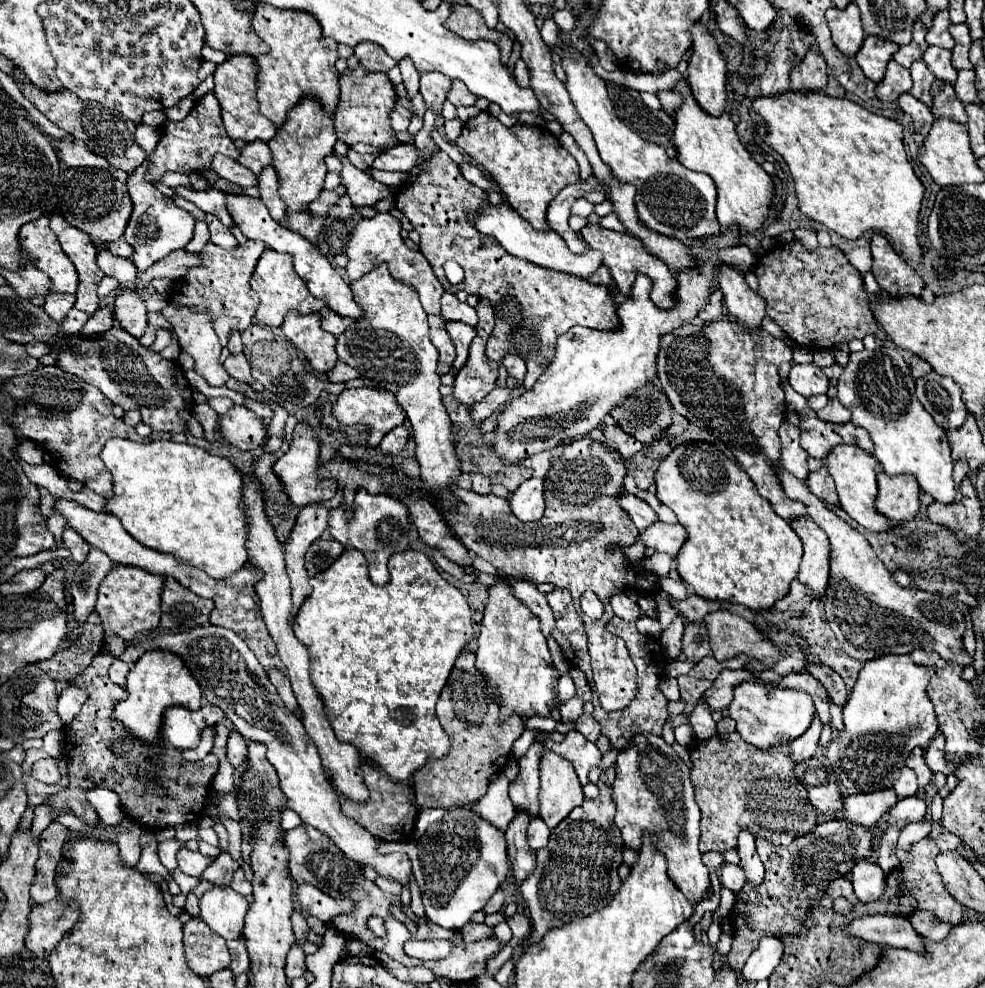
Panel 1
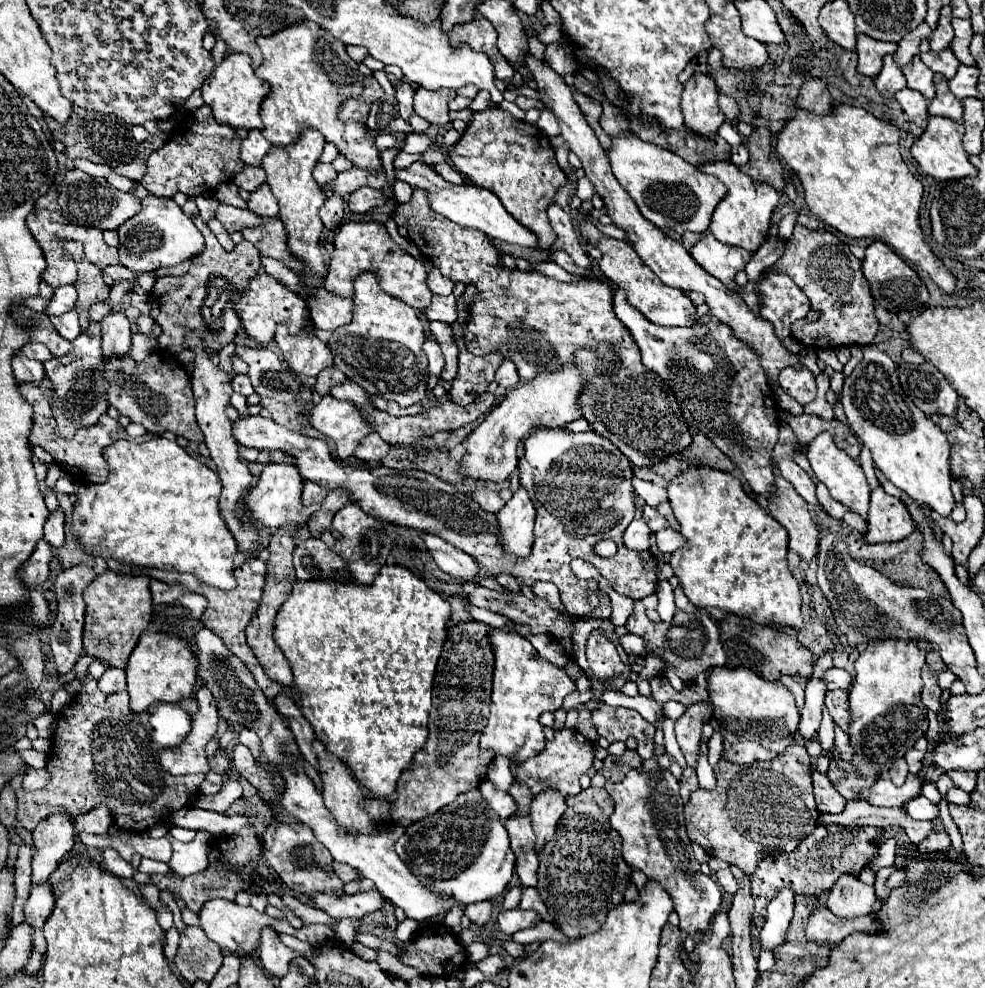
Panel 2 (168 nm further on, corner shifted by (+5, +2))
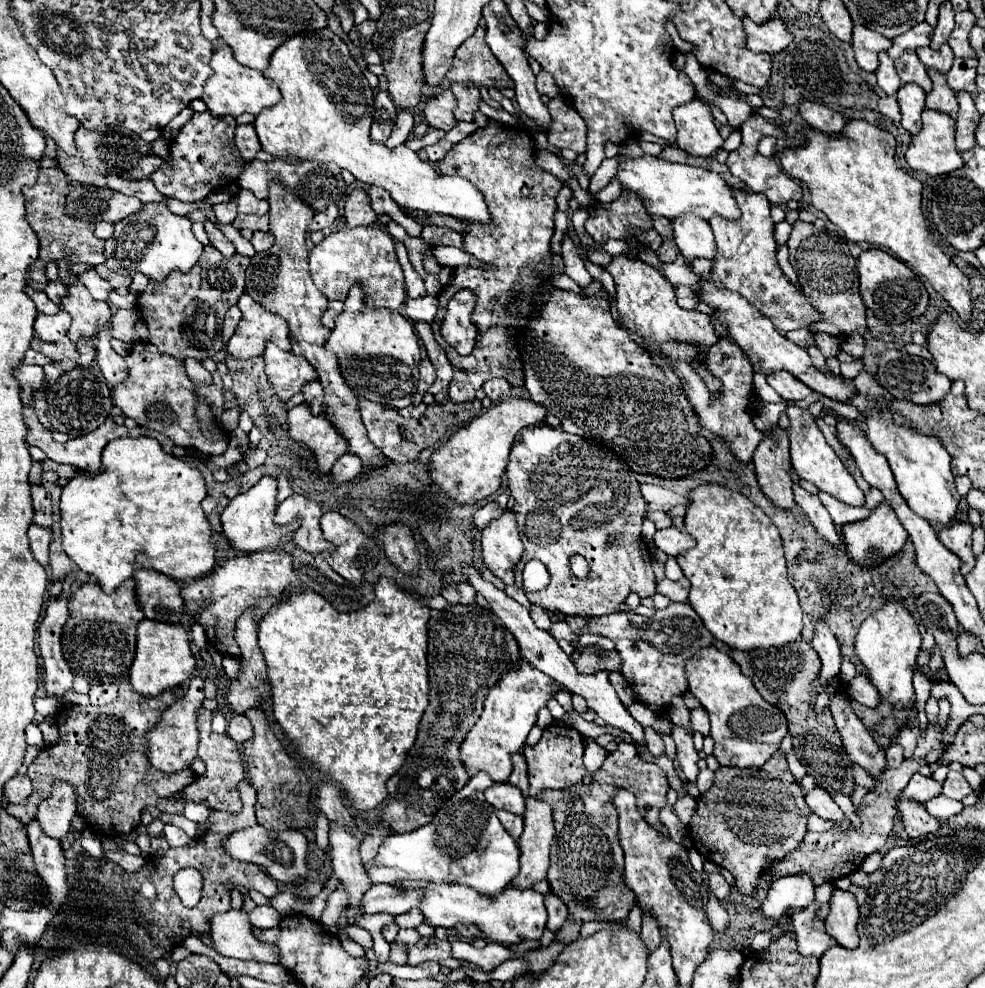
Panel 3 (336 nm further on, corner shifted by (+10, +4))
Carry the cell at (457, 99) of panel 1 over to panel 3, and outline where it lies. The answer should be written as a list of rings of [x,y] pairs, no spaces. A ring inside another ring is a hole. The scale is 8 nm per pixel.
[[[450,84],[450,90],[456,96],[456,110],[458,110],[458,120],[472,120],[472,114],[478,110],[478,102],[480,102],[480,92],[478,86],[474,84]]]

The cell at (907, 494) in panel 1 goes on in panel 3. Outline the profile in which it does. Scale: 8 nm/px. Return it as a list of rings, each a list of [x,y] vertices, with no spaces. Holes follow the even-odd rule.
[[[880,502],[870,512],[868,518],[852,522],[852,524],[846,524],[842,528],[842,534],[844,534],[844,544],[848,548],[848,554],[858,564],[864,564],[864,566],[876,566],[876,564],[880,564],[884,558],[900,552],[902,546],[904,546],[904,542],[908,540],[908,532],[904,530],[904,526],[900,524],[900,520],[892,512],[892,506],[886,504],[886,502]]]

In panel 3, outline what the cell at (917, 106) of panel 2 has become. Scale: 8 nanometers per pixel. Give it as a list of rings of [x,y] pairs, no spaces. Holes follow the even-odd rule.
[[[904,84],[898,92],[898,104],[902,108],[902,126],[910,132],[910,134],[916,134],[920,128],[922,128],[922,120],[920,120],[920,114],[922,110],[926,108],[924,106],[924,90],[918,86],[918,84]]]

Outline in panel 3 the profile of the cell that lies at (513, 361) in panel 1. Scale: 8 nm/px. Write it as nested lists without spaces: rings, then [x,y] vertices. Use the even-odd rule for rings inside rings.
[[[490,378],[490,380],[484,382],[482,388],[484,388],[486,396],[488,396],[492,402],[498,402],[504,394],[508,394],[508,390],[510,390],[510,382],[504,380],[504,378]]]

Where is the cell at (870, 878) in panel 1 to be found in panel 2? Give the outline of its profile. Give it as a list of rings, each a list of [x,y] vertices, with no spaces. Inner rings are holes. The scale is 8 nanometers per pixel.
[[[851,874],[841,876],[827,894],[827,908],[839,918],[857,918],[871,914],[875,904],[873,886],[863,884]]]

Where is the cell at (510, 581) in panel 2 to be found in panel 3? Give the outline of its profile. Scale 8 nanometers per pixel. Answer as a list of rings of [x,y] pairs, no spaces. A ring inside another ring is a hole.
[[[506,508],[504,514],[482,530],[484,564],[504,584],[514,584],[514,566],[522,556],[522,540],[516,530],[516,514]]]

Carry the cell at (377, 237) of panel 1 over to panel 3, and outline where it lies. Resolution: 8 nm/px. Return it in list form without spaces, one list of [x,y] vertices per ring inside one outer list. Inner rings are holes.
[[[376,226],[342,228],[326,236],[310,252],[310,274],[316,288],[328,296],[328,300],[344,300],[352,284],[362,284],[370,308],[400,310],[406,302],[404,272],[396,258],[394,240],[386,230]]]

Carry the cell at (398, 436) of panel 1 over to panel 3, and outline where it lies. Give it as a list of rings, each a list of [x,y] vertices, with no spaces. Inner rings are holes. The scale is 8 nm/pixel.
[[[346,452],[344,456],[340,456],[340,458],[336,460],[336,464],[332,466],[330,474],[334,476],[334,484],[342,484],[342,482],[352,480],[354,476],[358,476],[362,470],[364,470],[362,460],[360,460],[356,454]]]

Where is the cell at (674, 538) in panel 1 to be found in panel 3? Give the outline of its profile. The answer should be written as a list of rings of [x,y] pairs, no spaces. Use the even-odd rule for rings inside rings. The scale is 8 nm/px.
[[[670,526],[670,528],[658,530],[654,534],[654,544],[662,552],[666,552],[668,556],[678,556],[680,552],[684,552],[684,550],[688,550],[688,548],[694,546],[694,538],[688,536],[688,532],[682,532],[682,530]]]

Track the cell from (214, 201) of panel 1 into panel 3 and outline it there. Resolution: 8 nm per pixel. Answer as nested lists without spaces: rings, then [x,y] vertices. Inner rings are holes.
[[[238,214],[232,222],[236,230],[248,228],[248,230],[268,230],[268,216],[256,216],[256,214]]]

